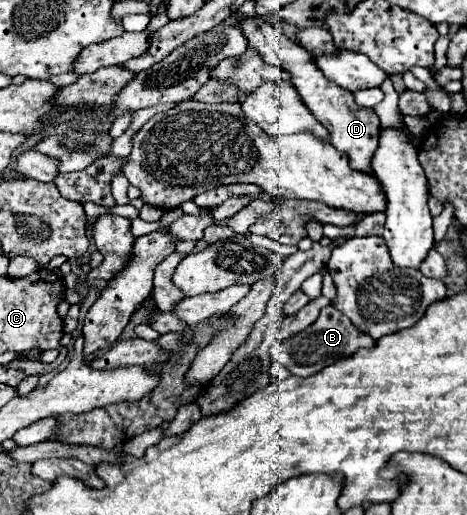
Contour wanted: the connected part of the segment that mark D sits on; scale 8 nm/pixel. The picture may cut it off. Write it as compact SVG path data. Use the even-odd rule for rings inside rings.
M245 18L239 22L239 26L241 26L245 38L249 40L249 46L253 50L259 50L259 54L263 56L265 62L279 66L281 70L287 70L291 74L291 82L297 88L297 92L301 94L303 102L315 114L315 118L331 132L331 144L349 156L351 168L361 170L365 174L373 174L371 160L373 160L373 154L377 152L379 130L381 130L377 114L371 108L359 106L349 90L329 82L323 76L323 72L315 66L311 54L307 54L305 48L301 48L299 44L289 40L283 32L273 28L269 22L265 22L261 18Z

